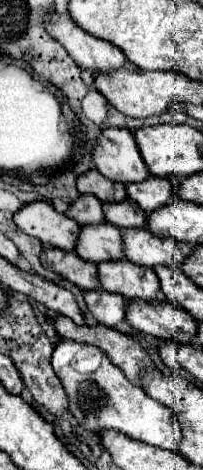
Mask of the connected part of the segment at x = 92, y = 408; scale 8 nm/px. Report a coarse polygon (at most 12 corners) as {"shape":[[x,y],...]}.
{"shape":[[63,339],[51,357],[69,411],[177,451],[173,413],[103,351]]}

